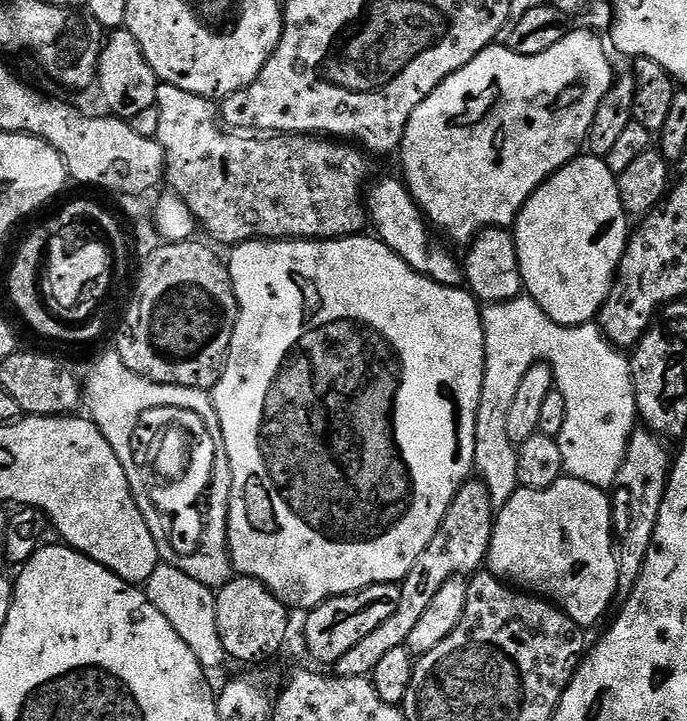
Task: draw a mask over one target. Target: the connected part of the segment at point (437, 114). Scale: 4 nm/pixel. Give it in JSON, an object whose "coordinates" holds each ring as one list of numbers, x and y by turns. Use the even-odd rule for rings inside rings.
{"coordinates":[[584,28,578,29,577,32,565,31,562,42,557,42,556,45,550,46,550,50,542,50,542,54,533,56,523,56,503,43,497,42,492,47,482,50,482,54,478,54,470,62,466,62,462,70,447,76,438,86,438,90,434,90,434,94,430,94,430,98,426,98,422,106,418,106,414,114,410,114,410,122,406,126,398,149,400,164,404,167,402,180,407,185,408,192,417,207,424,213,428,224,437,233,438,231,445,232,454,243,461,244,461,246,475,240,476,233,481,232,483,228,511,229,515,225,516,215,522,210,526,201,532,197,534,190,538,190,538,186,545,184,559,168,576,159,581,149,585,147,590,122,594,122,594,113,598,110,598,102,606,98,613,79,614,71,612,72,612,64,608,61,607,54,604,53,603,42,594,33,587,32]]}

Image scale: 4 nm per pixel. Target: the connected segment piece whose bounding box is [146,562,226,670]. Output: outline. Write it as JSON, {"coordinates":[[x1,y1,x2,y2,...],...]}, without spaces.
{"coordinates":[[161,562,156,565,154,574,150,574,146,599,170,626,174,626,176,639,194,652,194,658,198,658,205,670,220,668,226,663,222,638,218,634,218,610,213,589,202,586,202,582,190,578,190,574,182,574,182,570]]}

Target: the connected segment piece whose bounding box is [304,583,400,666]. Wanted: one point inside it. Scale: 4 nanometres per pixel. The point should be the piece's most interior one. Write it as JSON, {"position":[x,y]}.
{"position":[333,628]}

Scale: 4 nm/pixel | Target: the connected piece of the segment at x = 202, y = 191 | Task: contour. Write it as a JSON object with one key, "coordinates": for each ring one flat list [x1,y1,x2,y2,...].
{"coordinates":[[163,82,158,86,155,108,160,115,158,118,158,134,155,139,160,141,164,151,166,184,172,187,169,189,175,196,182,198,187,215,191,219,193,216,218,243,235,246,244,244,247,240,338,240,341,236,358,236,365,231,366,208,362,203,362,193,366,188,364,179,368,176,369,157,359,147,353,146,348,142,341,142,335,138,294,136,291,134,272,134,267,138,260,138,264,140,255,140,252,137,255,135,241,134,239,131,225,130,221,127,218,123,217,105,209,97,190,94,186,90,178,90,178,86,170,86]]}

